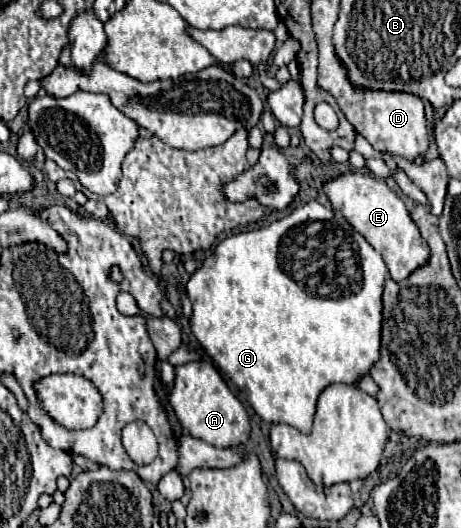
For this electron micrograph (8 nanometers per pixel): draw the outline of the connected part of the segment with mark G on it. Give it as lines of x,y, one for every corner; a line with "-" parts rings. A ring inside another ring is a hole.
311,200
295,208
289,216
269,224
267,228
231,234
217,244
213,254
205,258
201,268
195,270
185,284
187,296
193,304
189,326
191,326
193,336
205,350
205,354
211,356
217,368
229,376
229,380
239,388
239,392
245,396
245,400
249,402
249,406
255,410
255,414
261,420
285,422
285,424
299,428
303,434
309,434
311,424
313,424
315,404
317,404
321,390
333,384
333,378
345,378
345,384
355,384
357,378
367,374
369,366
377,362
377,354
381,348
381,292
383,292
383,282
387,276
389,276
389,270
381,254
357,230
353,230
353,226
343,216
337,216
333,210
321,206
317,200

